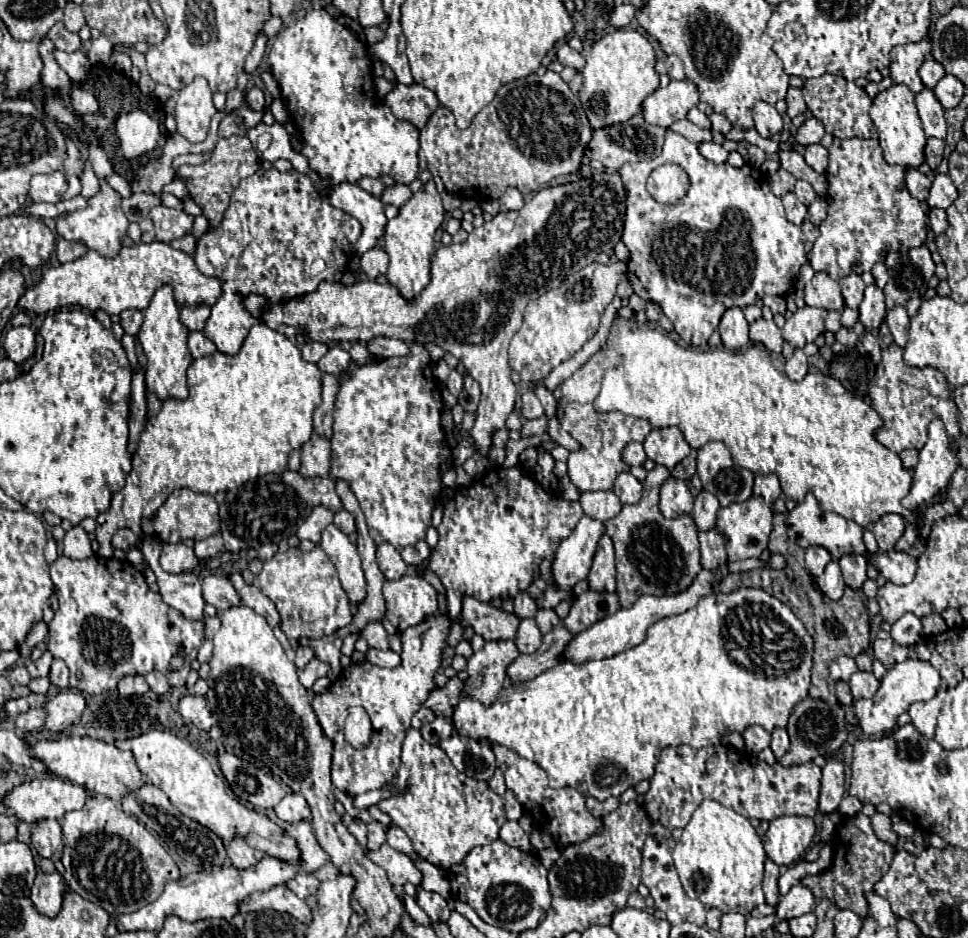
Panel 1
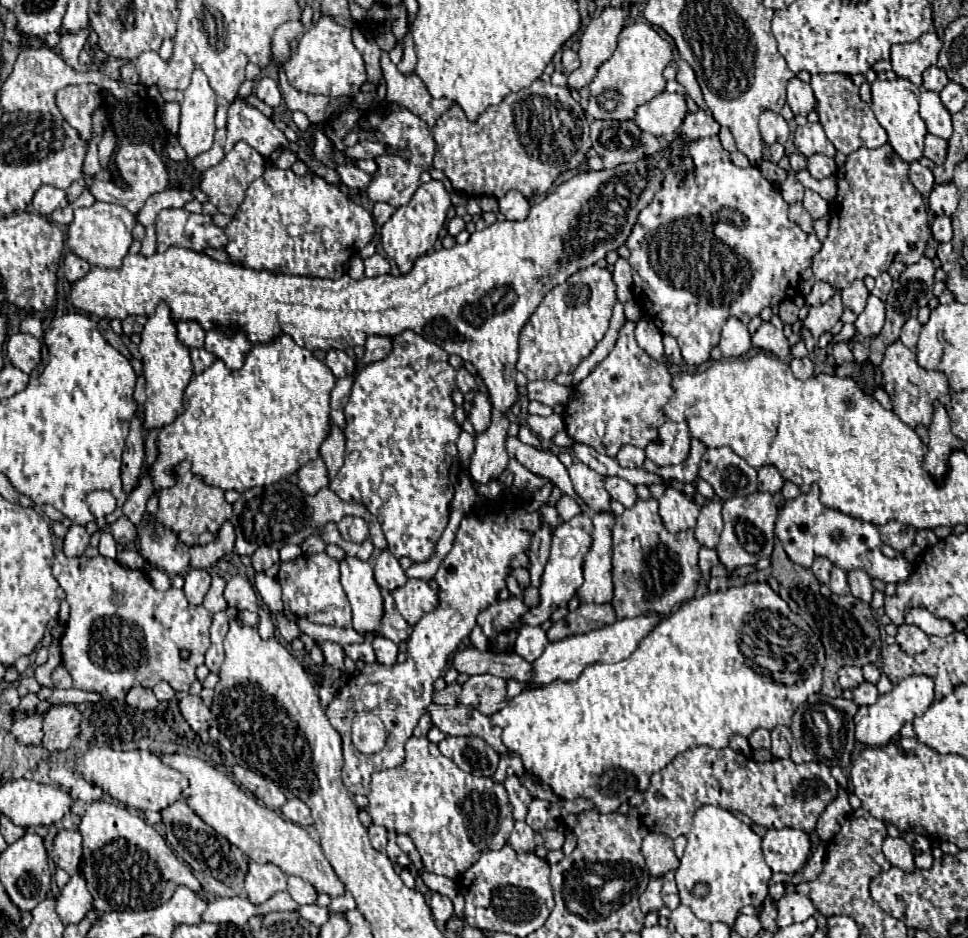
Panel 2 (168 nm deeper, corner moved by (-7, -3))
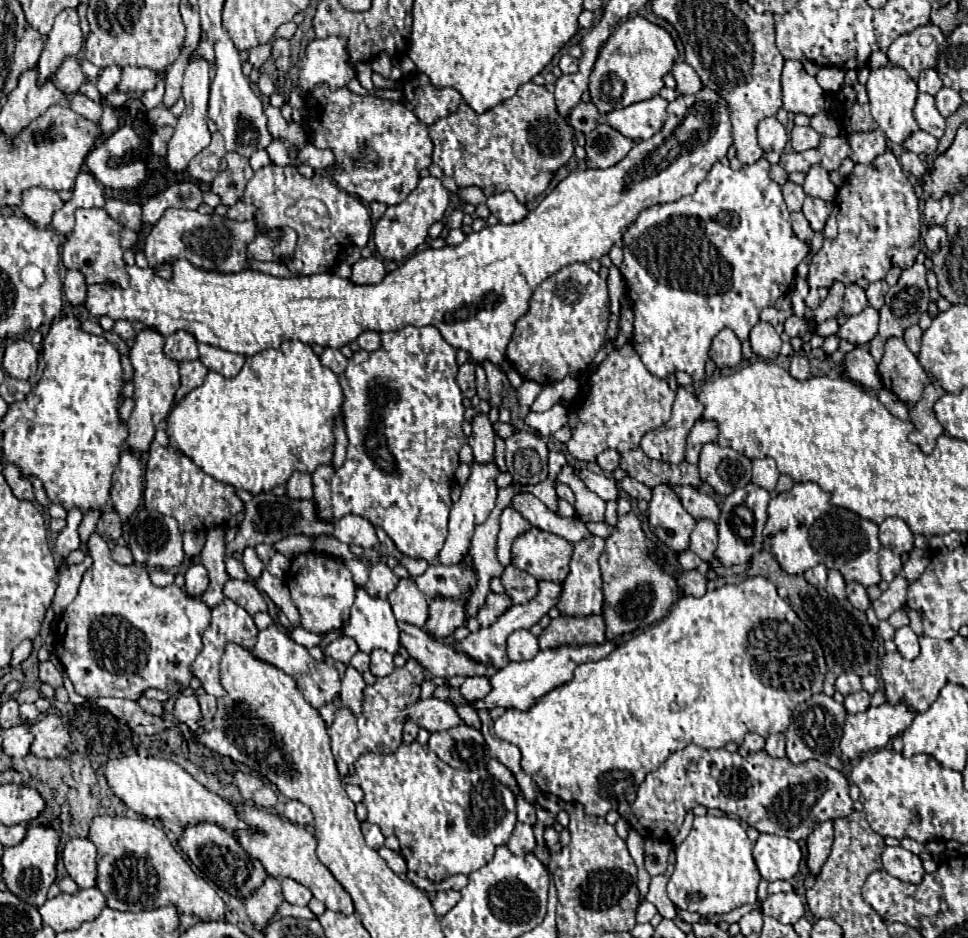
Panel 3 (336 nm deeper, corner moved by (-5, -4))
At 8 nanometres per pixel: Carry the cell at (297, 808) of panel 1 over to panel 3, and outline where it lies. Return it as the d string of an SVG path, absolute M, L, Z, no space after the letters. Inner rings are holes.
M288 801L284 807L284 815L298 825L310 825L312 823L312 811L300 803L300 801Z

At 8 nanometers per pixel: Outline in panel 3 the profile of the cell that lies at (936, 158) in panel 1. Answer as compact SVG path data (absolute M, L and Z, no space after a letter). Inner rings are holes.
M918 131L916 135L912 135L906 143L904 143L904 149L906 151L912 151L916 155L924 153L924 155L934 155L936 153L936 147L938 147L938 139L932 137L930 133L926 131Z

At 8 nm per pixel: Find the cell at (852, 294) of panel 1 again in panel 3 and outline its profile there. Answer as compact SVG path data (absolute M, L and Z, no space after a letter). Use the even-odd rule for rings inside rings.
M848 285L846 287L846 293L844 293L844 315L858 315L864 307L868 305L868 299L866 299L866 293L860 285Z

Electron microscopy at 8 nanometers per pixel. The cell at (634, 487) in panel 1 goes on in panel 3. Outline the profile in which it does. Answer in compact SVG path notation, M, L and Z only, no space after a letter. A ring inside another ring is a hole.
M580 469L580 479L586 483L586 487L590 491L594 491L596 495L600 495L604 501L616 501L618 499L618 483L604 475L604 473L598 473L594 469Z

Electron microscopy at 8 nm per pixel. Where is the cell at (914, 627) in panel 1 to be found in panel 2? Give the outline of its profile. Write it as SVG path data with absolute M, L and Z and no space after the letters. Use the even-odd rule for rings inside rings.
M908 624L898 626L896 644L898 644L906 654L912 654L912 656L928 650L928 646L930 646L928 636L926 636L918 626L908 626Z

